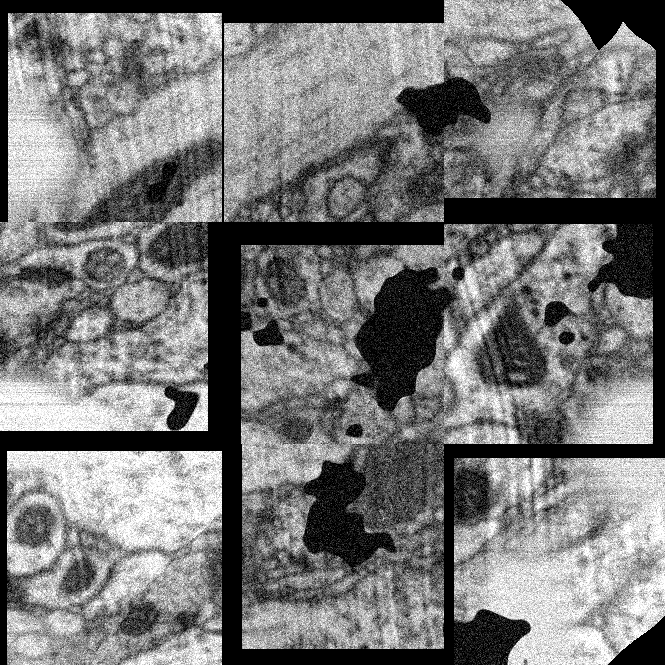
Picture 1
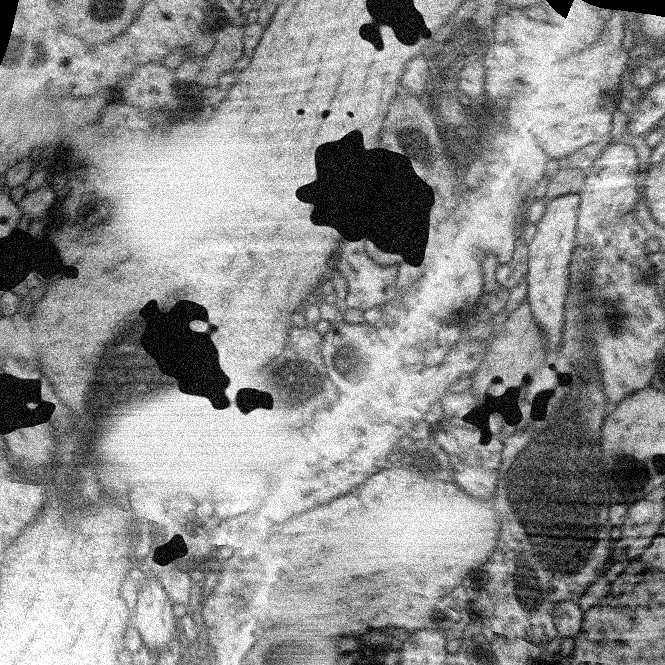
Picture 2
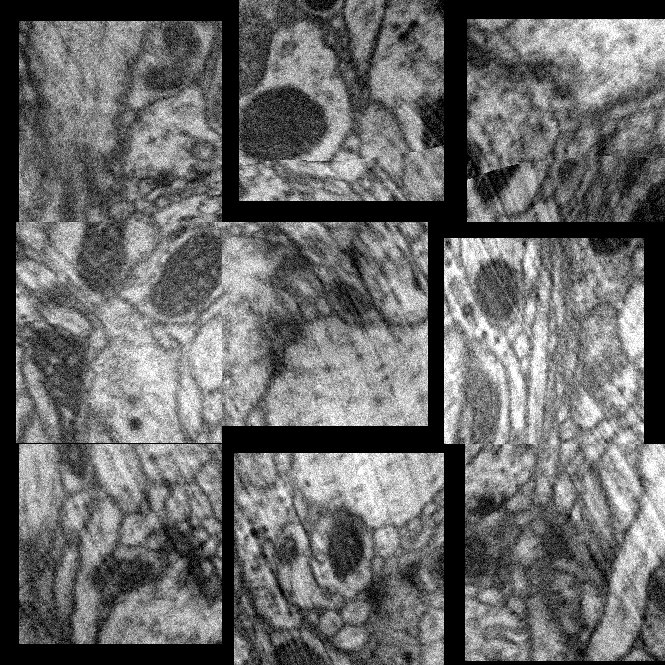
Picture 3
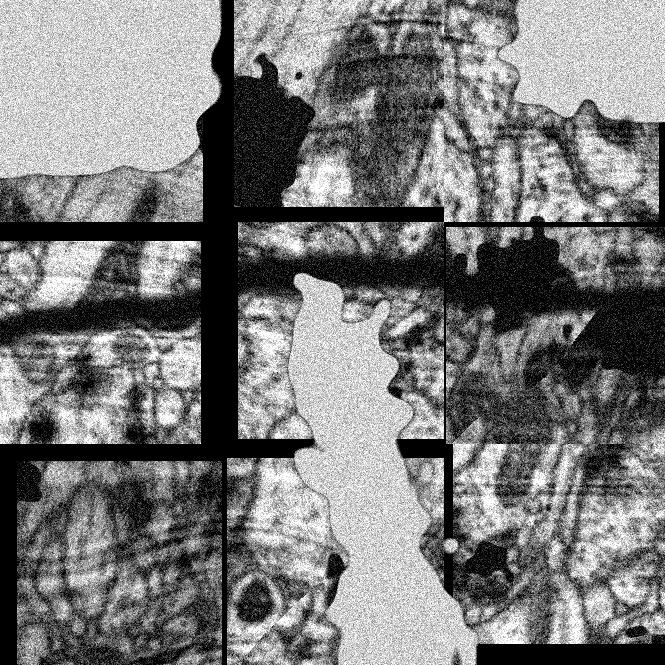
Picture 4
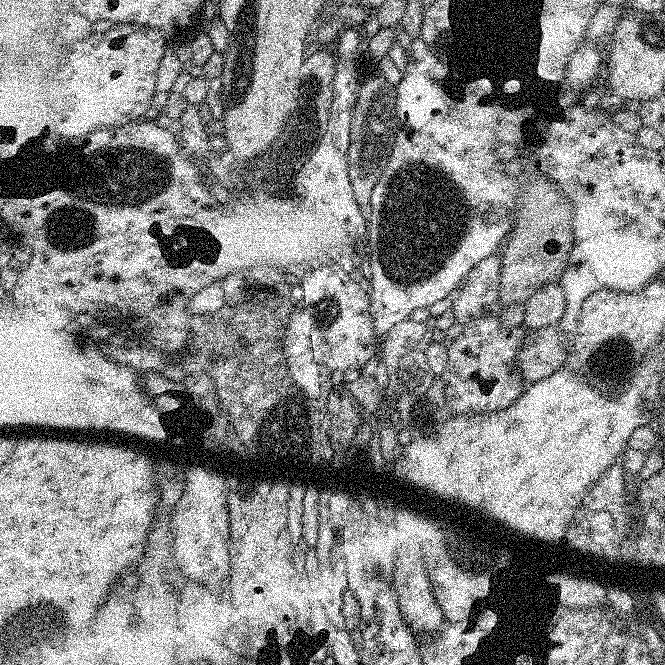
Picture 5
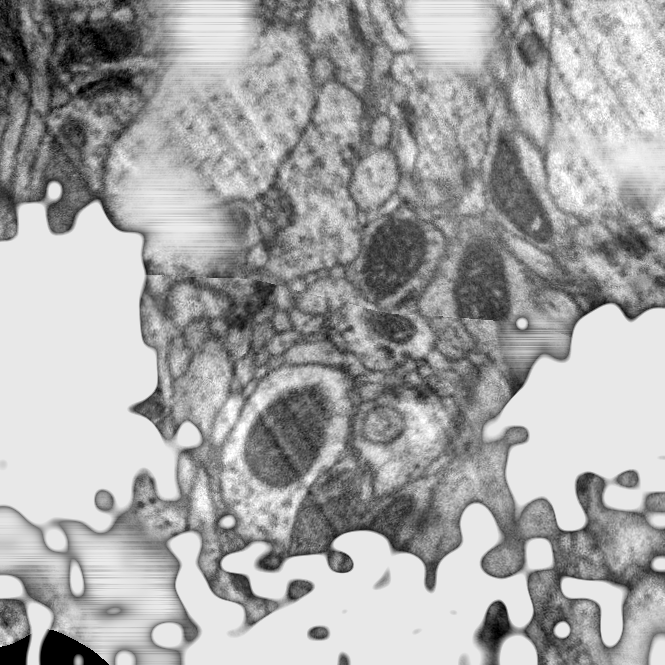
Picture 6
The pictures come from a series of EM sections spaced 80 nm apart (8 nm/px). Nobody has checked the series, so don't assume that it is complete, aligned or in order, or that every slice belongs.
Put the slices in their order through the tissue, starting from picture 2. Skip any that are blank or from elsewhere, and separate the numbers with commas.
2, 1, 4, 6, 3, 5

